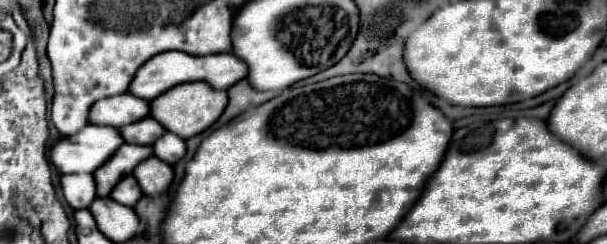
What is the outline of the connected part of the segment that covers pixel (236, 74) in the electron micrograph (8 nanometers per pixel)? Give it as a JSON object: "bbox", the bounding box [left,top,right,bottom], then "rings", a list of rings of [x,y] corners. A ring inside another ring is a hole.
{"bbox":[128,51,248,101],"rings":[[[166,51],[166,53],[158,53],[152,59],[148,59],[138,73],[134,75],[128,91],[134,97],[152,101],[158,95],[162,95],[164,91],[168,91],[174,85],[180,83],[188,83],[188,81],[206,81],[210,83],[214,89],[228,89],[234,83],[238,83],[240,79],[244,79],[248,73],[246,63],[242,63],[238,57],[234,57],[232,53],[218,53],[218,55],[202,55],[202,57],[194,57],[194,55],[186,55],[182,51]]]}

